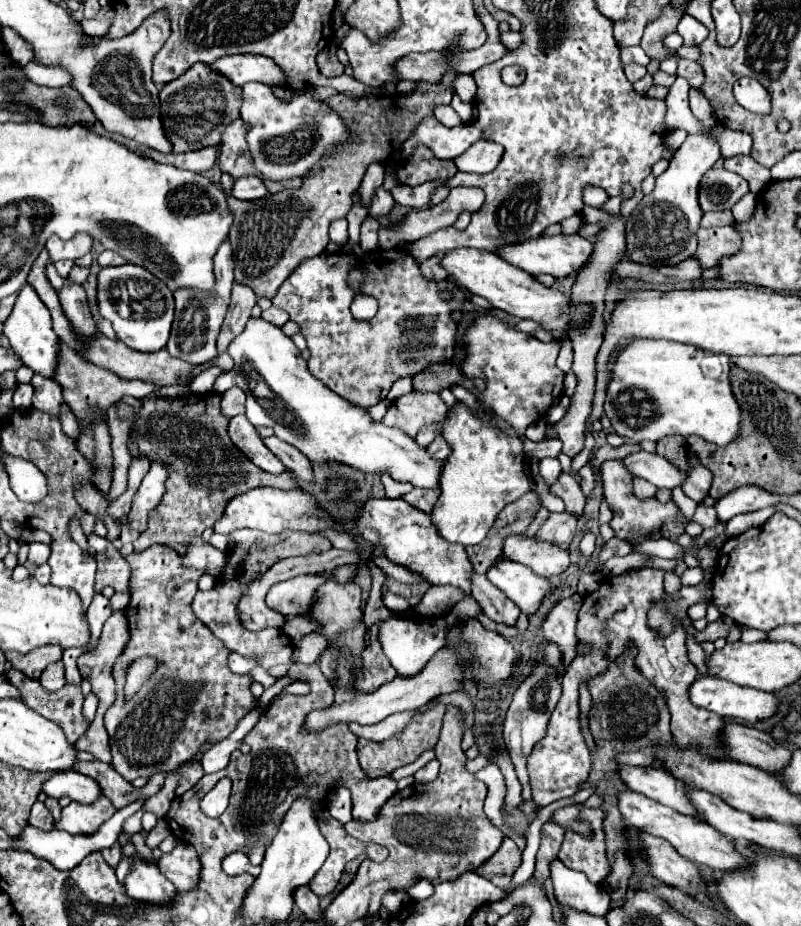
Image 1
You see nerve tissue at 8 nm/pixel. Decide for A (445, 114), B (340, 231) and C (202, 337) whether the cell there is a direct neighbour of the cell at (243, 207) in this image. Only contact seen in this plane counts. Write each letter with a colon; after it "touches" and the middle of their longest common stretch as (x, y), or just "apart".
A: touches (439, 105)
B: touches (329, 226)
C: touches (232, 260)

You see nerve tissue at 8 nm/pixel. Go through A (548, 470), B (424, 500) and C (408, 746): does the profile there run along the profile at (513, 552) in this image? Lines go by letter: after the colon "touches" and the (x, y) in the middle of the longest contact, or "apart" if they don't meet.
A: apart
B: apart
C: apart

